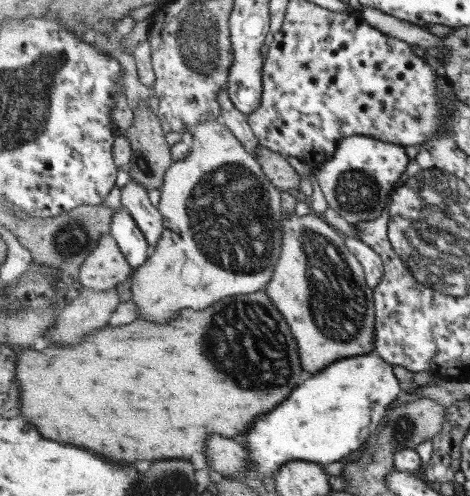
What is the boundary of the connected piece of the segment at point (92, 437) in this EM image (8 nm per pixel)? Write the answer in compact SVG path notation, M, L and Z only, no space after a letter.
M266 292L228 296L203 311L196 309L180 311L180 315L176 315L174 319L168 319L166 323L138 318L127 325L108 325L84 335L80 344L72 344L72 346L54 346L46 350L24 348L20 351L19 364L20 368L16 369L16 372L20 372L20 376L16 375L16 378L20 380L22 412L26 420L32 420L32 424L36 424L36 428L40 428L44 436L52 436L52 440L64 440L64 444L84 446L92 452L98 452L100 456L106 456L108 460L122 462L122 464L132 464L138 460L156 460L156 458L192 458L194 454L204 452L204 442L212 432L233 439L241 438L244 431L248 431L252 423L260 419L260 415L268 414L284 403L288 394L298 386L298 380L304 372L298 358L298 344L284 316L272 304Z

